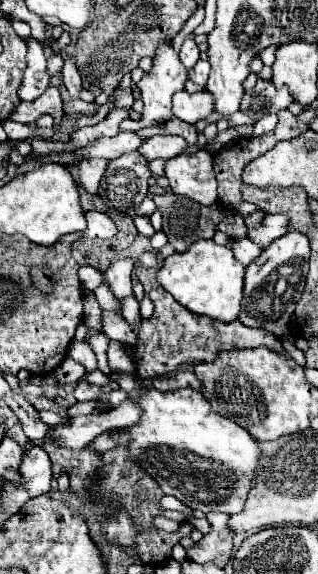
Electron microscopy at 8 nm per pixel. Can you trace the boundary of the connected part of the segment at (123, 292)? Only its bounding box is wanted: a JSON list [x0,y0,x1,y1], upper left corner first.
[105,260,133,308]

